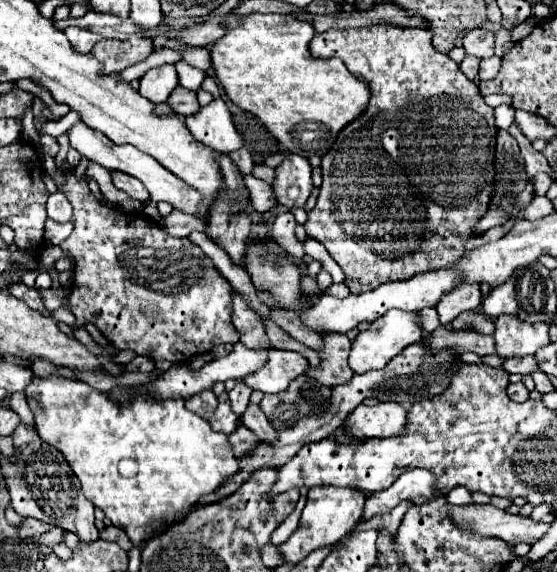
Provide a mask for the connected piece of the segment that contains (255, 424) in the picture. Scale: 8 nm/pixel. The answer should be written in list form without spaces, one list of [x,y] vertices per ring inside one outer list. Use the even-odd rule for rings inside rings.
[[[249,404],[249,406],[247,406],[247,410],[245,410],[243,416],[241,416],[241,424],[243,424],[245,428],[249,428],[251,432],[255,432],[259,440],[273,442],[275,436],[277,436],[277,432],[271,428],[271,424],[267,422],[263,410],[261,410],[257,404]]]

